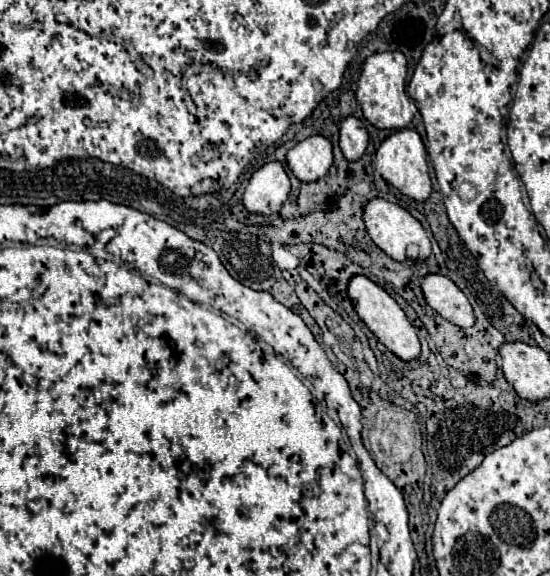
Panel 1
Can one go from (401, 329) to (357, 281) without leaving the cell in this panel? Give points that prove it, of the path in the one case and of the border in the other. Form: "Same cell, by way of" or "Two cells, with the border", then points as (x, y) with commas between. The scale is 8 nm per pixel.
Same cell, by way of (373, 311)

